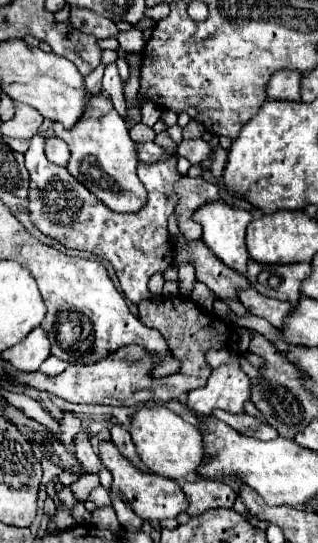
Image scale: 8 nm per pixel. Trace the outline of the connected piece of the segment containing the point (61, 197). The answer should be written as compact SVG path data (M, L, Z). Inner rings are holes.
M35 133L25 153L25 165L29 169L29 181L31 181L29 213L37 229L57 239L67 249L85 251L85 237L87 237L87 251L107 259L113 265L125 297L135 305L143 299L149 299L147 283L151 275L171 267L175 257L175 245L167 229L167 219L177 205L177 193L173 189L173 185L181 179L181 173L177 171L177 157L169 157L153 165L139 163L137 173L143 179L143 185L153 187L153 197L149 191L147 205L143 207L149 211L135 215L121 215L121 213L113 213L109 207L105 209L105 205L97 201L97 197L93 197L81 183L77 183L77 179L73 179L73 175L65 167L47 161L43 149L45 149L45 137L41 133ZM149 213L153 213L153 225L139 225L145 223L143 219Z

